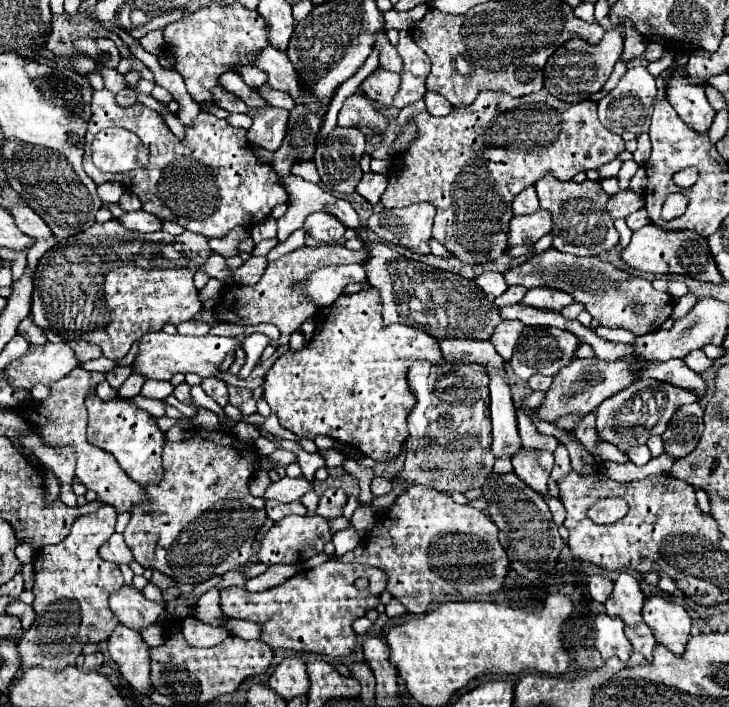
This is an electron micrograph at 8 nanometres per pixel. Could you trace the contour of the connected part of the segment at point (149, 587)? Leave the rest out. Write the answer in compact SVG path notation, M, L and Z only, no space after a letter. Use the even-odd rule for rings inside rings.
M150 581L144 587L142 593L145 596L145 598L149 599L150 601L155 601L157 603L165 605L165 602L162 597L162 591L157 586L152 584Z

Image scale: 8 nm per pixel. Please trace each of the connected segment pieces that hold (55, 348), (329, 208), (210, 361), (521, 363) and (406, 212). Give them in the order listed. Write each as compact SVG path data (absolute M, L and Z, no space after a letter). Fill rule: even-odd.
M47 343L29 347L27 355L13 361L5 369L5 377L11 385L31 389L35 383L51 385L59 377L65 377L79 365L75 353L65 343Z
M291 173L277 177L277 183L289 195L289 211L281 219L277 219L279 241L285 241L295 229L301 229L305 217L315 211L335 213L335 217L339 217L339 221L343 221L345 227L353 227L357 231L361 229L359 217L357 217L355 209L349 205L349 201L339 199L339 197L323 191L319 185L303 181L303 177L297 177Z
M147 333L141 337L141 349L135 357L135 373L141 373L145 379L169 381L175 373L197 373L201 377L217 377L221 373L221 363L229 353L241 349L241 341L237 337L219 337L219 335L201 335L201 337L187 337L187 335L167 335Z
M525 327L517 341L515 353L511 357L511 367L515 375L521 377L523 381L527 381L535 373L555 375L563 365L567 365L567 361L573 359L577 347L579 347L579 339L569 331L557 327Z
M415 203L401 209L383 209L381 213L373 213L367 221L367 229L373 231L383 241L407 247L419 255L429 253L429 237L431 237L431 225L435 217L435 207L431 203Z

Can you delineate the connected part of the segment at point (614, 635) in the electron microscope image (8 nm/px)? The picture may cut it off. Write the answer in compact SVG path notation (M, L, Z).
M607 613L595 615L595 647L599 649L603 659L619 657L621 661L629 659L629 653L633 651L629 639L623 631L623 621L619 617L611 617Z

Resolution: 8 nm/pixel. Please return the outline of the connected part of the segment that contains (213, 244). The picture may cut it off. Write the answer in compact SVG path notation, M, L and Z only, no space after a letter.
M235 229L231 233L227 233L225 237L219 237L219 239L209 239L209 247L223 255L223 257L229 257L229 255L235 255L235 249L239 245L241 239L249 237L249 229Z

